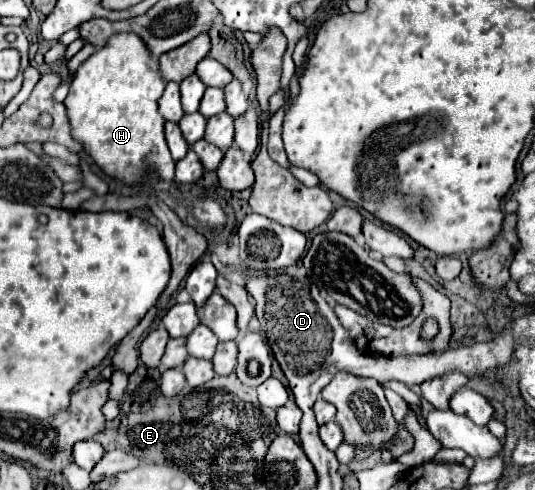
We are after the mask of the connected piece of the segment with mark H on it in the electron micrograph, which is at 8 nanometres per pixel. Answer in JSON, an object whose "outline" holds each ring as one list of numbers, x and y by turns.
{"outline":[[119,32,109,36,103,48,97,48,75,72,75,78,69,86,69,94,65,98,65,106,69,112,69,122,73,122,73,134,81,144,85,144,85,152,97,162,97,166,127,184,139,182,147,168,157,166,161,180,173,182,175,178,175,162,169,154,165,142,165,118,159,114,157,100,163,96,165,82,159,72,159,60,149,52,147,44,135,32]]}

